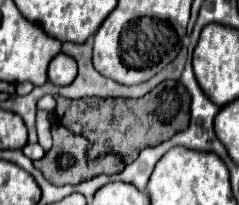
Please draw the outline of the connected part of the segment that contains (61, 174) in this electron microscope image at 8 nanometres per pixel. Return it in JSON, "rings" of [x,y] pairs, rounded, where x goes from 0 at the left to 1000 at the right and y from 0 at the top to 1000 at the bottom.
{"rings":[[[222,605],[213,644],[222,644],[222,712],[163,790],[146,790],[146,820],[172,829],[180,859],[230,907],[331,898],[331,888],[372,878],[372,868],[414,859],[414,849],[490,849],[490,839],[506,839],[523,820],[515,780],[498,761],[481,761],[481,751],[439,751],[439,761],[414,761],[397,780],[364,780],[356,771],[356,683],[347,683],[347,663],[322,663],[322,654],[289,644],[255,605]]]}

